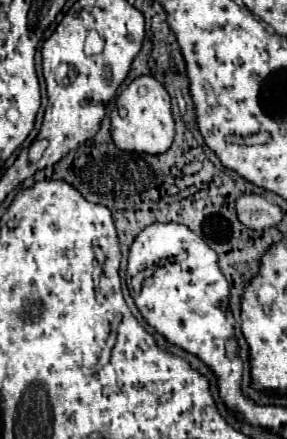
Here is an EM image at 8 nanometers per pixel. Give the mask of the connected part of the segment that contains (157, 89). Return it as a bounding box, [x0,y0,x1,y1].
[112,76,174,154]

